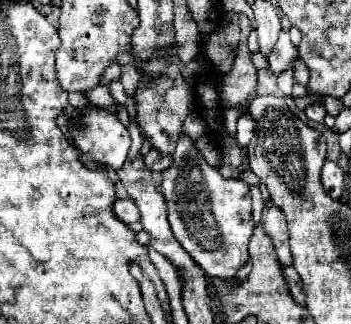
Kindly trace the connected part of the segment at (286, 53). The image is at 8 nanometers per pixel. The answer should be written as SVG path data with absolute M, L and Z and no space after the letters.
M283 30L273 46L273 50L269 52L267 60L269 60L269 68L276 75L281 74L293 60L297 58L297 48L291 44L289 40L289 32Z

